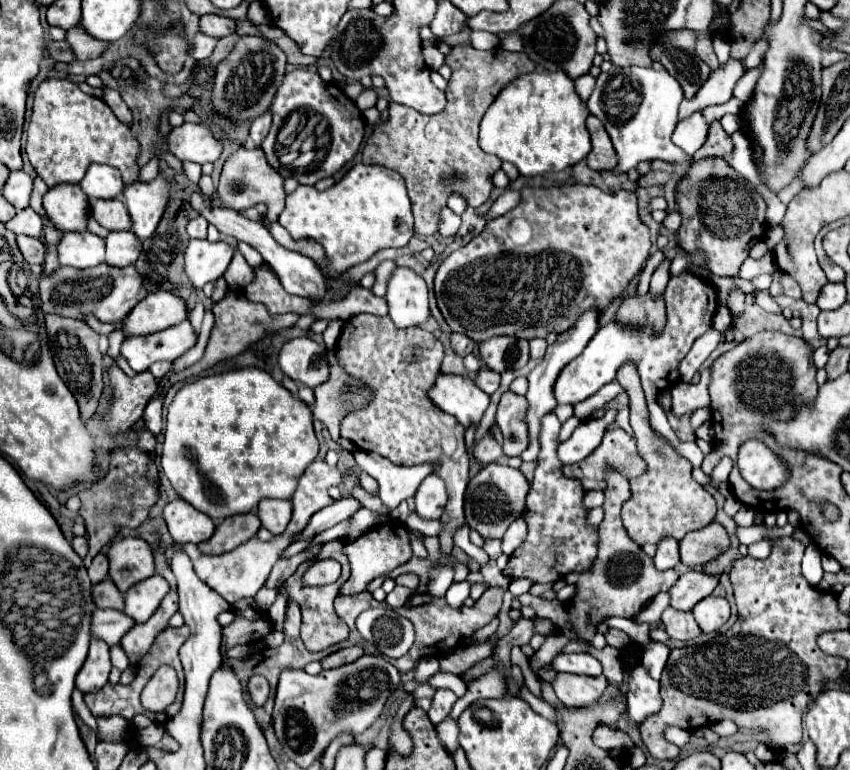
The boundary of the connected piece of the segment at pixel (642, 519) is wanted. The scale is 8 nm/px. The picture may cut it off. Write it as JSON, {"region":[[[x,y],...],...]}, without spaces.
{"region":[[[625,363],[617,371],[617,381],[627,389],[631,399],[631,427],[637,441],[639,455],[647,461],[647,473],[639,479],[631,479],[631,499],[623,505],[621,519],[627,535],[639,543],[659,543],[665,537],[673,537],[677,541],[683,539],[689,531],[703,529],[715,519],[717,505],[715,499],[691,477],[691,463],[679,455],[671,443],[657,435],[649,423],[647,401],[639,383],[637,369],[631,363]]]}

